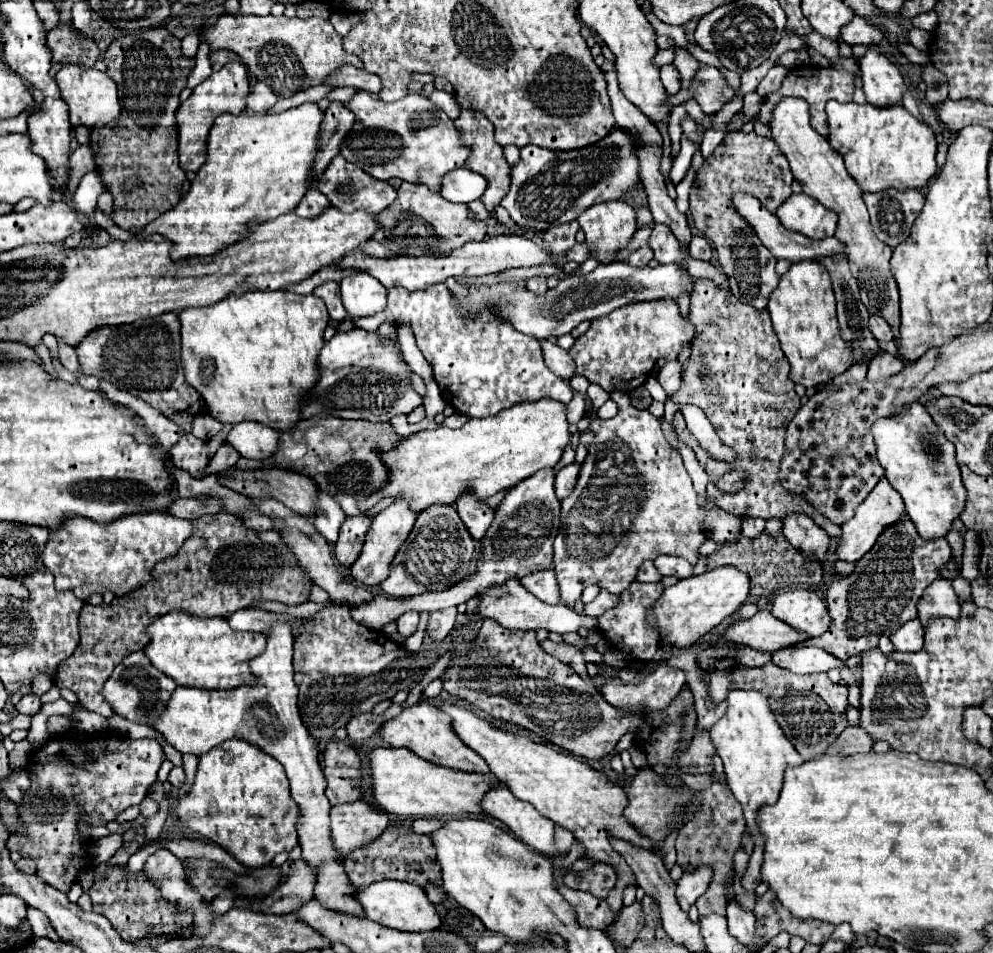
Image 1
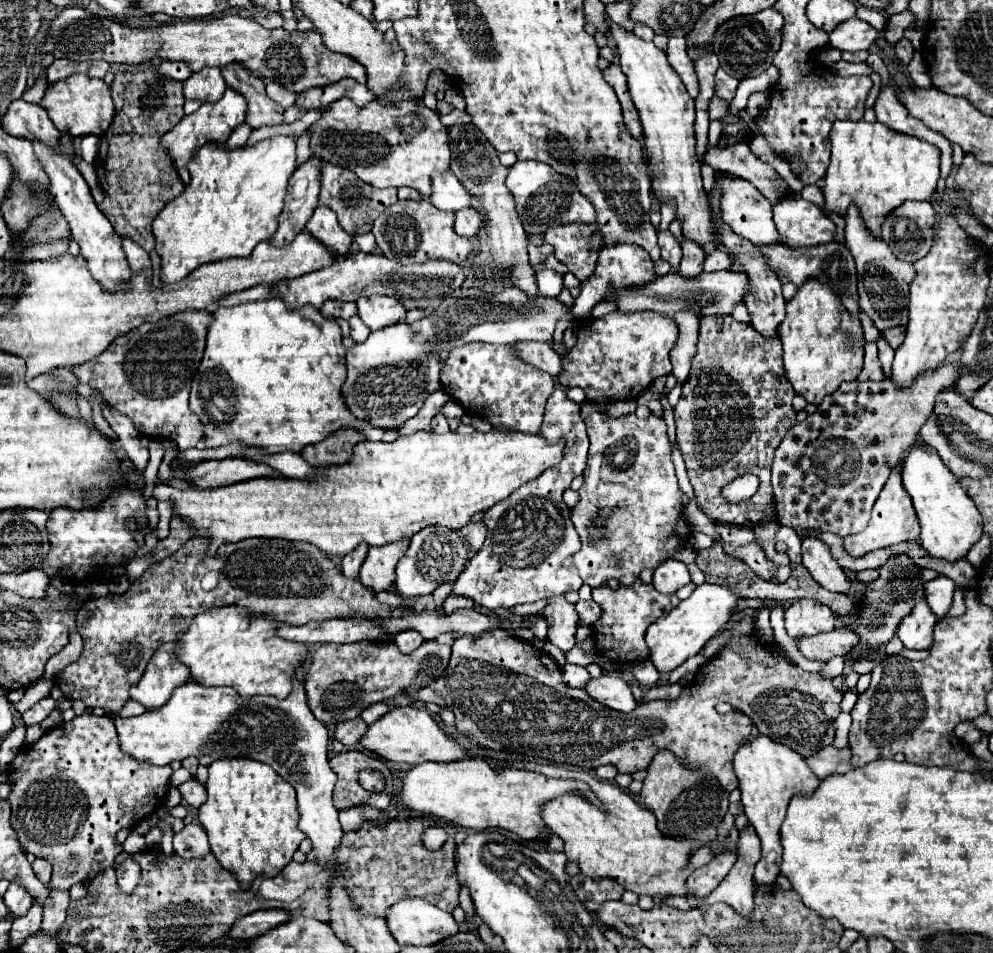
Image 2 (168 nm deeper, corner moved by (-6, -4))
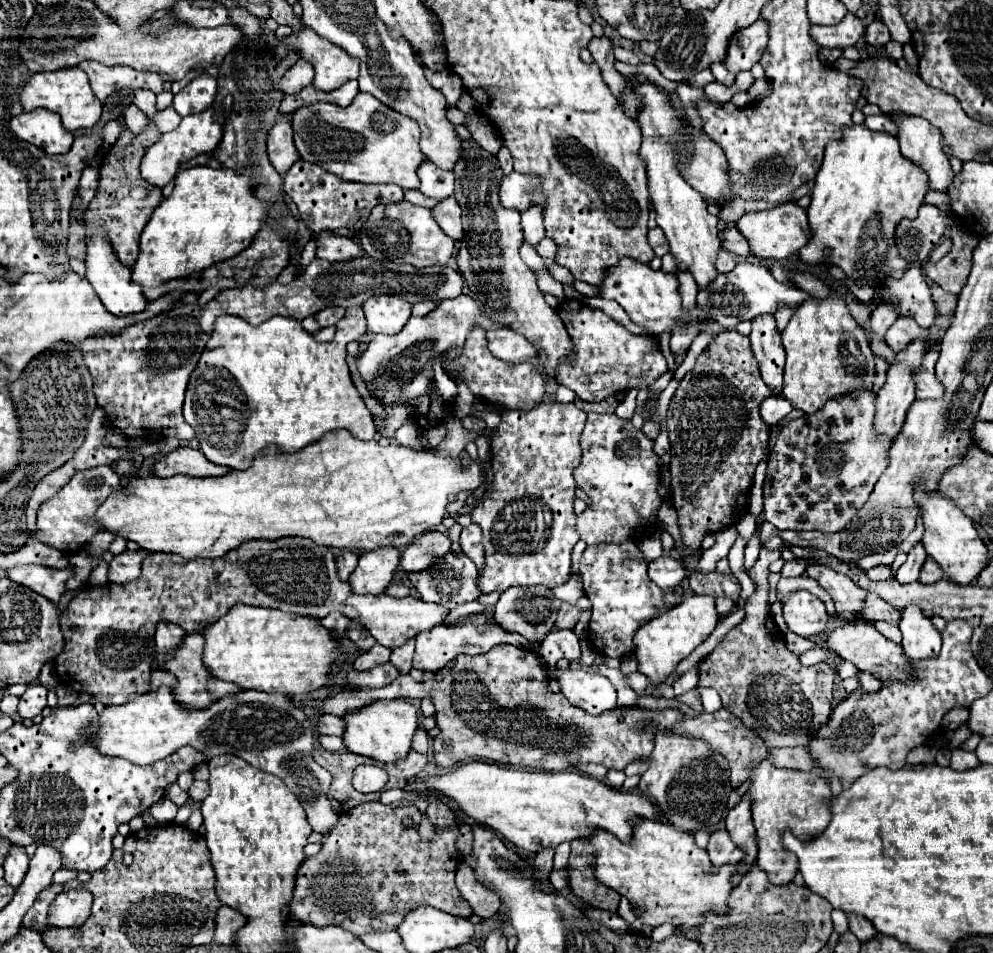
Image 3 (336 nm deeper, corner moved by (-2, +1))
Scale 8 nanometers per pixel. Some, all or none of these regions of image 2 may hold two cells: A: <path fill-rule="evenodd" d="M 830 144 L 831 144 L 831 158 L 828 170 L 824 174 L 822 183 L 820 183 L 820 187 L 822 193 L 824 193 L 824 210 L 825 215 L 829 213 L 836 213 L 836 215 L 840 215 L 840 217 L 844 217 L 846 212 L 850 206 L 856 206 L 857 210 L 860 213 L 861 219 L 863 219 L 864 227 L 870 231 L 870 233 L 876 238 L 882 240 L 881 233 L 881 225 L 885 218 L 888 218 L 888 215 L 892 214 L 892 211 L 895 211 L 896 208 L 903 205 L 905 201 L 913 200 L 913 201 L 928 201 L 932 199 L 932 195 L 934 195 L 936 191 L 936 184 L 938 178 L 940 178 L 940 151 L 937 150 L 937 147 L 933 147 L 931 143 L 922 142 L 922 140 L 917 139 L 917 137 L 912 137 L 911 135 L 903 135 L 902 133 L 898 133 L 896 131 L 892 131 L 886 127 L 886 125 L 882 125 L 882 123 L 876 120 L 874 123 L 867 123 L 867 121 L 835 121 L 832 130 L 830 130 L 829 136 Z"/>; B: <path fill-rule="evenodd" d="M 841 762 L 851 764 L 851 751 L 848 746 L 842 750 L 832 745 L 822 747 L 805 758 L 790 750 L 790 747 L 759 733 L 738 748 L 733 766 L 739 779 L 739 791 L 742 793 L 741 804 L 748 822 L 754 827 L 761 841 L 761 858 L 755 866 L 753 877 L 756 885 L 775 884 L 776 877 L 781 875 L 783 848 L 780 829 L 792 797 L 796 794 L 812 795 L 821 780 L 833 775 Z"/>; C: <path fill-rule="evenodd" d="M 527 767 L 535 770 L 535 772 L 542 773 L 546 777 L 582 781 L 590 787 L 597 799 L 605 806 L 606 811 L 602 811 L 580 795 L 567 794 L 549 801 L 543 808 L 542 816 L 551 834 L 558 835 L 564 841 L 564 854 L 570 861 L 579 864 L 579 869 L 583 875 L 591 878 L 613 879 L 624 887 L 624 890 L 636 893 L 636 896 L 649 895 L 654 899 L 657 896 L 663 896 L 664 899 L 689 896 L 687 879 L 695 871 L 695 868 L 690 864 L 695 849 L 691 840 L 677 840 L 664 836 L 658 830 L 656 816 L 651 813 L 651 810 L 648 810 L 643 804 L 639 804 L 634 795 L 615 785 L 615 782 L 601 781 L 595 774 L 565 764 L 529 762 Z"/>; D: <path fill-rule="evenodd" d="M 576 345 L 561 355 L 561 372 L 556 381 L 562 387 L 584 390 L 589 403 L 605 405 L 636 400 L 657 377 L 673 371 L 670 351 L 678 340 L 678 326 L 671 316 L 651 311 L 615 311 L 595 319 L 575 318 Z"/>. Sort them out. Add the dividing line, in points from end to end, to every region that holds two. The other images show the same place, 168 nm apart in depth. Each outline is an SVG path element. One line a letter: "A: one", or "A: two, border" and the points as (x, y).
A: one
B: two, border (805, 758), (804, 761), (807, 766), (821, 779)
C: one
D: one

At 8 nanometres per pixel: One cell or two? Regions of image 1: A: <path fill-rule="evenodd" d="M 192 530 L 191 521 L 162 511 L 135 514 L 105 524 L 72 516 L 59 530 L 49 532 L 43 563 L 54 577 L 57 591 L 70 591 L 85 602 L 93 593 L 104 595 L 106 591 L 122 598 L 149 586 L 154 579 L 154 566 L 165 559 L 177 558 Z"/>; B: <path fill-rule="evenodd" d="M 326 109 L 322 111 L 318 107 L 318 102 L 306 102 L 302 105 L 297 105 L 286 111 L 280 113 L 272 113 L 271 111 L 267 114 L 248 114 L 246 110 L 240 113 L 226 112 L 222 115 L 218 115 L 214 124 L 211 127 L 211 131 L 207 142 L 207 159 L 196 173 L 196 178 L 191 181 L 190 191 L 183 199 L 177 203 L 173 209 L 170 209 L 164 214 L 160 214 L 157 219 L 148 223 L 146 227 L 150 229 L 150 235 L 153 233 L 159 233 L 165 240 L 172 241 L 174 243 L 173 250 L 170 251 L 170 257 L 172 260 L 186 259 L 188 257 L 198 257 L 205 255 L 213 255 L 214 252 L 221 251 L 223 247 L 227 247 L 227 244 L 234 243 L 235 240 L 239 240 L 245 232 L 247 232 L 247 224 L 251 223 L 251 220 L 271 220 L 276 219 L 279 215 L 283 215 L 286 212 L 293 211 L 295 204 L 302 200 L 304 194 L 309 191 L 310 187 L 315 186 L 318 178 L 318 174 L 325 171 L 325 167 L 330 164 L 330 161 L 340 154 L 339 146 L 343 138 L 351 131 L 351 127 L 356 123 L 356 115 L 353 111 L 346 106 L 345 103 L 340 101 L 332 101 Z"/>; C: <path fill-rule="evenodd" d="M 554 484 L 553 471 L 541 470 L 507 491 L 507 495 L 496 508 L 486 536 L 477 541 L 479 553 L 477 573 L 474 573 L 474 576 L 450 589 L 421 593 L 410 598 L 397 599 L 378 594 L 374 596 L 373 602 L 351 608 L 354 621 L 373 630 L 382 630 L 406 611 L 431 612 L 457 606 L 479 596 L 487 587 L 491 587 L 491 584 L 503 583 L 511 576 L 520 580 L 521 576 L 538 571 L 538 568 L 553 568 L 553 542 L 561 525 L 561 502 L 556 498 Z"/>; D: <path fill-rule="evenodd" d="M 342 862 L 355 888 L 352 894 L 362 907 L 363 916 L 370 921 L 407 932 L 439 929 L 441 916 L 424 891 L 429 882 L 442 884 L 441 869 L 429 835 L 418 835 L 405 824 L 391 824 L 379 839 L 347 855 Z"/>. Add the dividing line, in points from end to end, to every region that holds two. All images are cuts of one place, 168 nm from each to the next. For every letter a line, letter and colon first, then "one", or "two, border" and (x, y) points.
A: one
B: two, border (325, 111), (320, 125), (319, 152), (316, 155), (313, 166), (313, 169), (318, 173)
C: one
D: two, border (355, 888), (363, 887), (381, 878), (407, 880), (423, 888)

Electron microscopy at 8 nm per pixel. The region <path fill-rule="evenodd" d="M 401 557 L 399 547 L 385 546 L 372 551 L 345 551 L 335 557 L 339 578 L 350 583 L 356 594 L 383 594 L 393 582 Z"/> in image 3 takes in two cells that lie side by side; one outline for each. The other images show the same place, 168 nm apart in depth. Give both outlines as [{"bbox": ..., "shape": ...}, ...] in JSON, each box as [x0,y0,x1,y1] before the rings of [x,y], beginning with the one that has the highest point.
[{"bbox":[347,546,401,594],"shape":[[[385,546],[359,552],[359,562],[347,580],[356,594],[383,594],[393,582],[401,557],[399,547]]]},{"bbox":[335,551,359,581],"shape":[[[345,551],[338,557],[335,557],[335,564],[339,578],[342,581],[350,579],[350,574],[355,570],[359,562],[359,552],[357,551]]]}]

